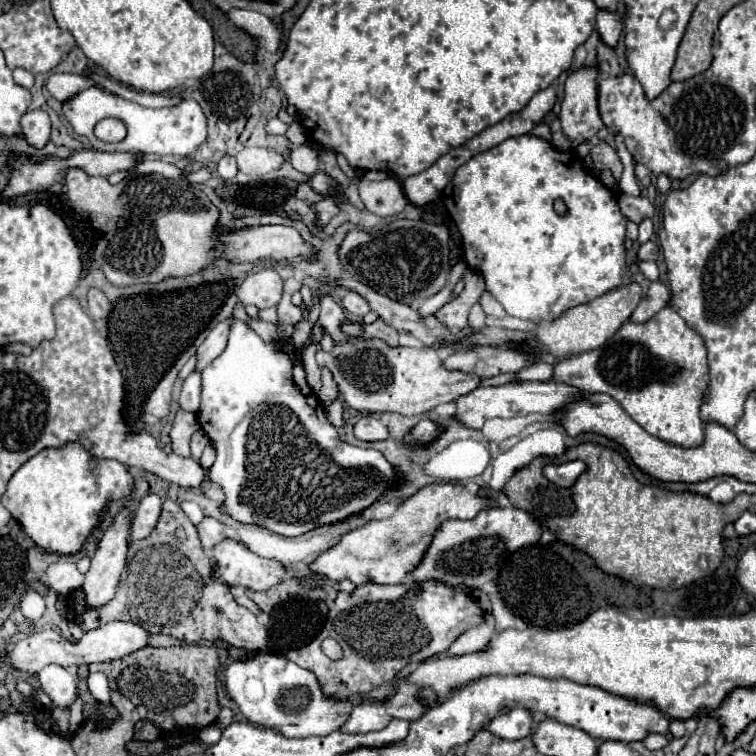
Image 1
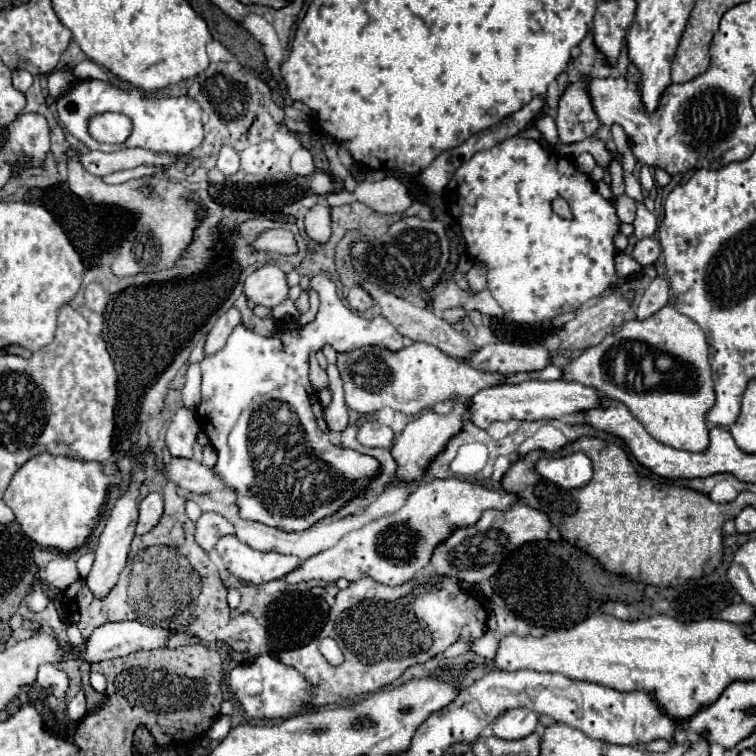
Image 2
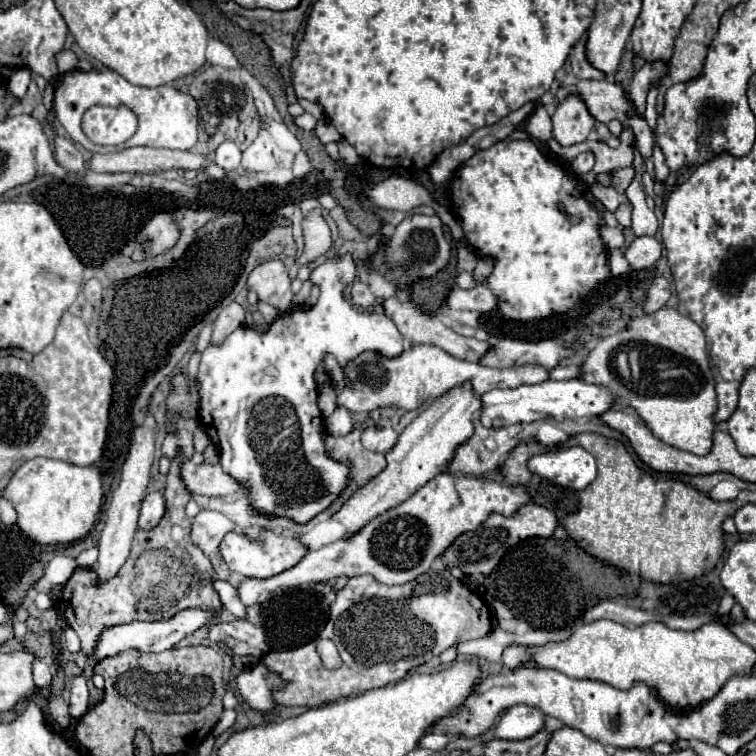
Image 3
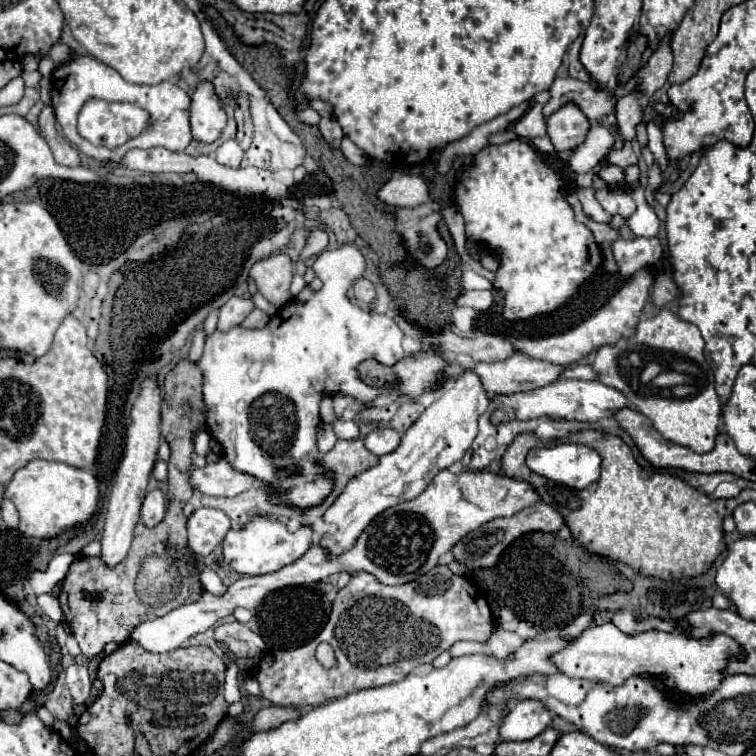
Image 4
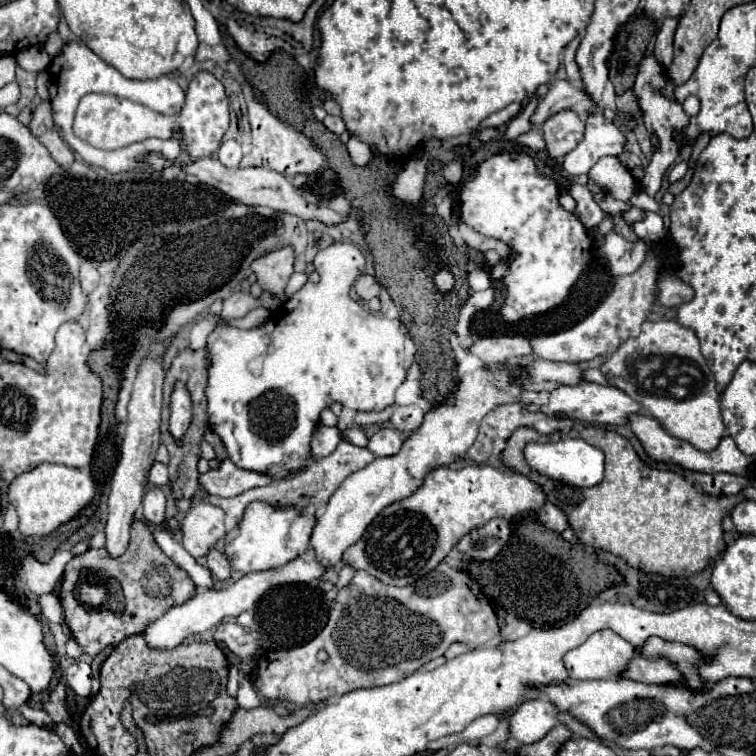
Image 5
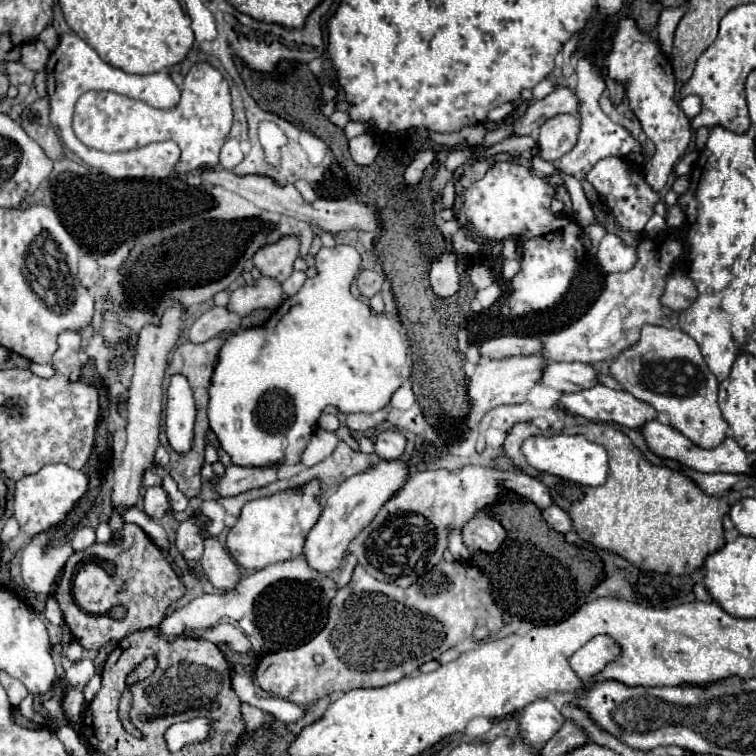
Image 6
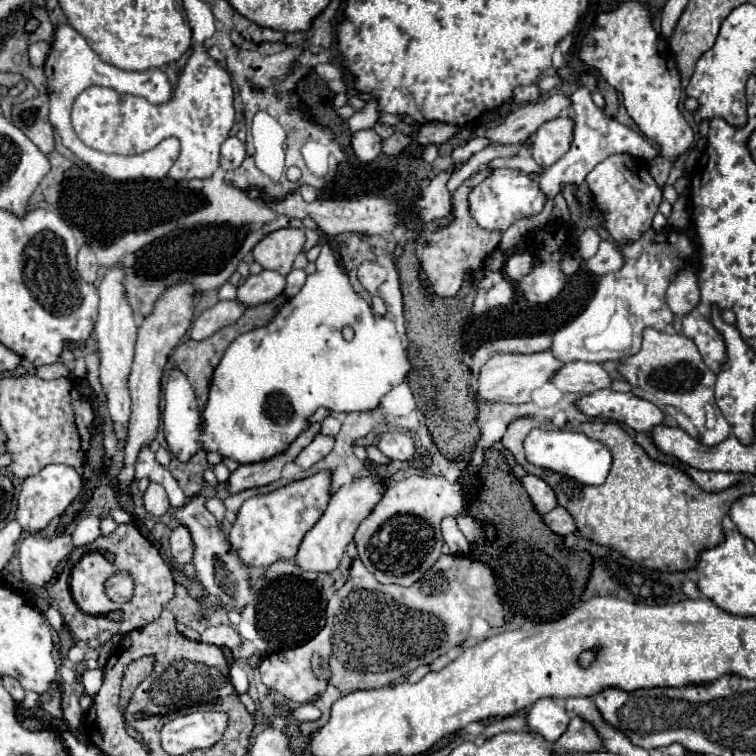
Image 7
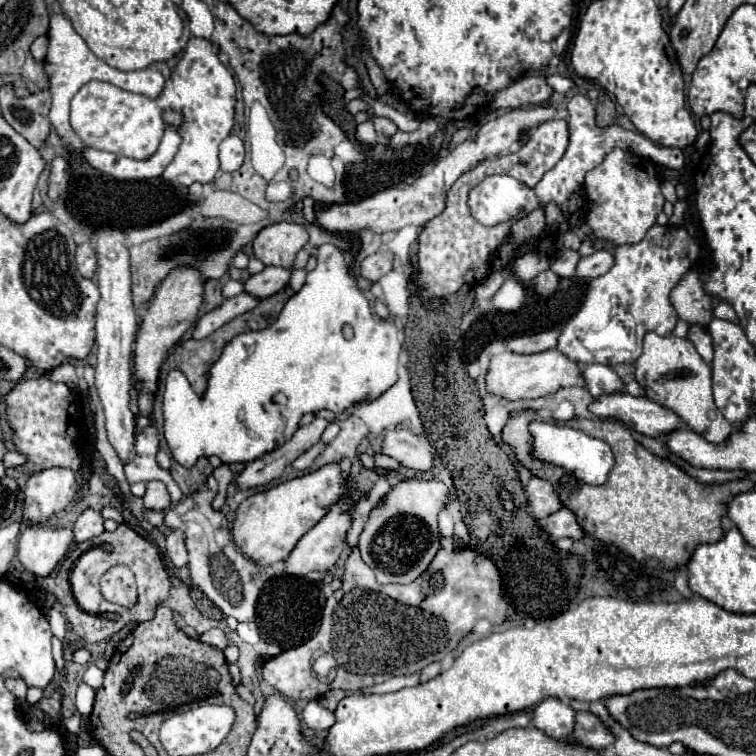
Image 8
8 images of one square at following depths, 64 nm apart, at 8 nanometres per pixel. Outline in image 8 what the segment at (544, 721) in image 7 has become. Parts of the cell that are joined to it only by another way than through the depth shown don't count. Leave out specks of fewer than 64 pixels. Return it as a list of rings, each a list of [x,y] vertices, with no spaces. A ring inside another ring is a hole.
[[[546,698],[542,700],[534,712],[532,712],[532,724],[540,728],[544,734],[548,734],[554,740],[562,740],[572,734],[576,712],[568,708],[568,702],[562,702],[558,698]]]

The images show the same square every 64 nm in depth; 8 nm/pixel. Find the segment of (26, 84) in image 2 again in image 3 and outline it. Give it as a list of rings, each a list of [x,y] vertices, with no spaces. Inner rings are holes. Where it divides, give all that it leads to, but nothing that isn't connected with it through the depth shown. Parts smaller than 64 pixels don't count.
[[[20,68],[20,70],[16,70],[12,76],[10,76],[10,80],[8,80],[8,90],[14,94],[14,96],[18,96],[18,98],[22,98],[24,94],[26,94],[26,90],[28,90],[28,84],[30,84],[30,70],[28,68]]]

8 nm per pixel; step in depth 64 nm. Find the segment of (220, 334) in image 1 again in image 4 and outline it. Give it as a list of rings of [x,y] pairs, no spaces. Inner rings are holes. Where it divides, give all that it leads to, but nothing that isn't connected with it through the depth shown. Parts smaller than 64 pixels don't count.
[[[234,296],[232,300],[228,300],[228,304],[224,304],[224,308],[218,314],[218,330],[220,332],[228,332],[234,326],[240,326],[242,320],[254,310],[254,302],[250,298],[238,298]]]

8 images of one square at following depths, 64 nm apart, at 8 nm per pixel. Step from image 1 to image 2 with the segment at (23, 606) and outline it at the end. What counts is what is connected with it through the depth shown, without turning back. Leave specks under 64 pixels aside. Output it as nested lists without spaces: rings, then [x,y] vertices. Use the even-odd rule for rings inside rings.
[[[32,590],[32,594],[28,596],[28,610],[30,612],[42,612],[48,604],[48,596],[42,590]]]

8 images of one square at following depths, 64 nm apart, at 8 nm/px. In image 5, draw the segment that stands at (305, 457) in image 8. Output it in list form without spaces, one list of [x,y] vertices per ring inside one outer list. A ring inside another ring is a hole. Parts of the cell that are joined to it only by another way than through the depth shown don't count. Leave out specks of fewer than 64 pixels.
[[[318,426],[314,438],[312,438],[312,454],[314,456],[328,456],[336,444],[340,442],[338,436],[338,428],[330,428],[330,426]]]

